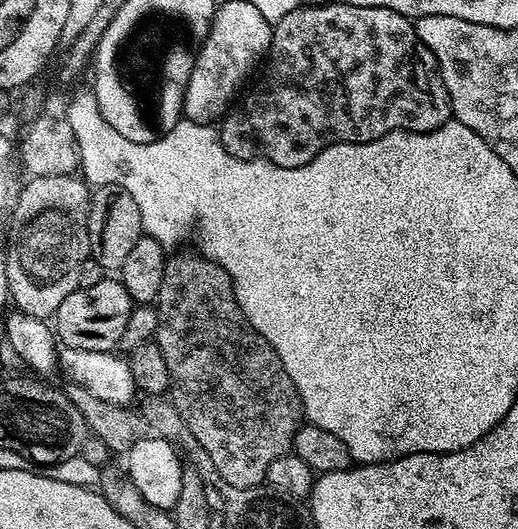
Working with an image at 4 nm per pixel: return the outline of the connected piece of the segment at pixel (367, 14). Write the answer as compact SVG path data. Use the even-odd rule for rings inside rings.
M350 2L299 6L273 27L272 44L268 48L266 57L267 64L268 69L265 70L264 77L257 82L256 89L240 105L237 103L218 124L222 146L231 156L239 160L268 160L283 168L297 168L308 164L323 148L331 148L334 144L365 144L391 132L433 132L435 128L447 124L452 116L452 99L448 96L440 73L440 65L437 64L434 54L418 38L415 23L394 10L354 6Z

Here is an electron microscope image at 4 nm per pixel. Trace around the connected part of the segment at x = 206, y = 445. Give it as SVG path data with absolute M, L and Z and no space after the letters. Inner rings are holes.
M184 250L173 251L176 253L173 256L171 253L165 259L162 286L158 290L154 301L157 314L157 330L154 342L158 346L158 350L162 350L162 358L166 358L166 370L170 370L168 386L171 402L177 408L178 414L182 416L182 421L186 422L190 432L197 438L202 449L206 450L207 454L210 454L211 461L214 462L214 468L226 482L231 486L244 488L261 487L265 483L268 471L270 470L270 462L274 462L274 458L282 458L293 451L292 443L296 437L296 432L300 429L300 425L305 419L304 404L300 400L300 395L290 378L290 374L286 374L286 370L274 350L274 346L270 346L268 339L262 334L258 334L242 314L232 289L232 279L226 274L226 270L222 270L222 266L218 266L213 260L206 259L199 251L180 251Z

